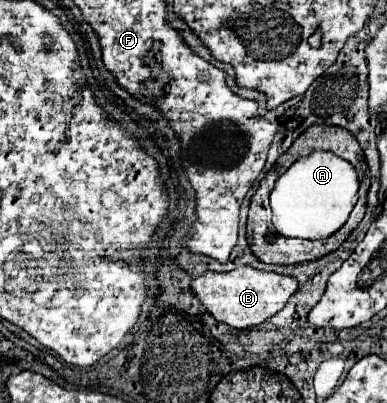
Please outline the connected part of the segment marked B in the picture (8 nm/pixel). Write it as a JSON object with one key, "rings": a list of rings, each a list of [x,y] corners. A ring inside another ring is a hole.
{"rings":[[[250,265],[236,267],[226,273],[206,271],[192,281],[192,291],[206,305],[206,309],[218,321],[236,329],[248,329],[264,323],[286,305],[286,301],[296,293],[296,289],[298,289],[298,281],[294,277],[280,275],[274,271],[258,271]]]}

